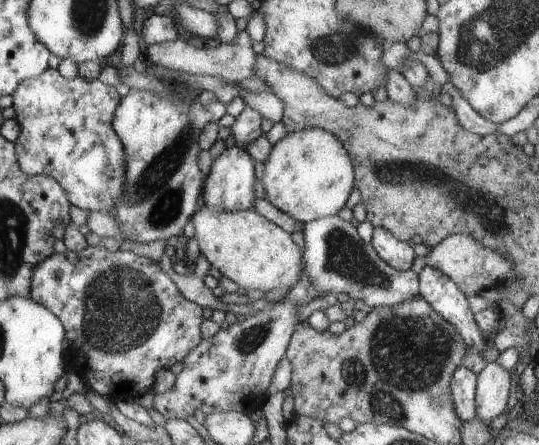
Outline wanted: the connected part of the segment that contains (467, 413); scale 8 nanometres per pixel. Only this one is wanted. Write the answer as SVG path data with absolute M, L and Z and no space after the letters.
M460 365L451 378L451 395L455 413L462 422L476 419L476 387L477 374Z

